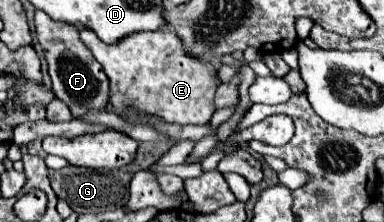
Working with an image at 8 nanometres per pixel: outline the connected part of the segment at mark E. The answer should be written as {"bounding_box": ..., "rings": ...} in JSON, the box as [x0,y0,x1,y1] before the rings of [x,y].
{"bounding_box":[80,28,218,124],"rings":[[[80,28],[80,38],[102,64],[104,74],[110,80],[110,102],[120,116],[124,116],[124,108],[132,106],[174,124],[208,124],[214,112],[214,90],[218,86],[214,78],[216,70],[208,62],[190,58],[170,28],[156,32],[134,32],[132,36],[124,36],[124,40],[110,46],[104,44],[94,32],[88,32],[88,28]]]}

